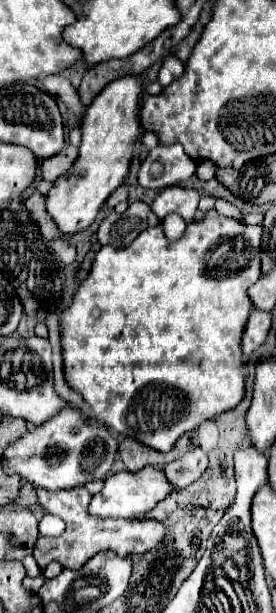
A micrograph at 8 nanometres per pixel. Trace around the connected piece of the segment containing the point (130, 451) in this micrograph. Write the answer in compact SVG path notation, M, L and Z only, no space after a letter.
M188 436L182 440L184 446L180 448L178 444L172 448L170 454L158 454L156 450L140 444L138 440L132 440L128 438L126 442L122 442L120 446L120 458L124 462L124 466L130 470L130 472L138 472L142 466L146 464L160 464L160 462L170 462L174 458L180 458L186 450L188 450Z

